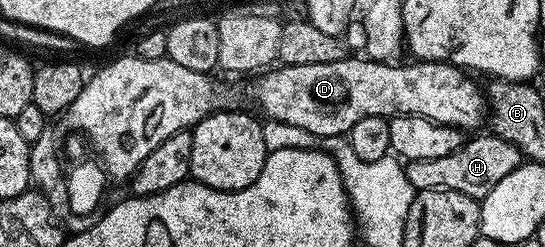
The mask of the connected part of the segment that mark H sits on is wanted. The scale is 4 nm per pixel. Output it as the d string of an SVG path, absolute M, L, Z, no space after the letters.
M491 133L469 138L450 157L434 157L430 161L411 161L406 170L410 185L417 191L457 191L481 201L506 174L522 162L520 151L514 144Z

